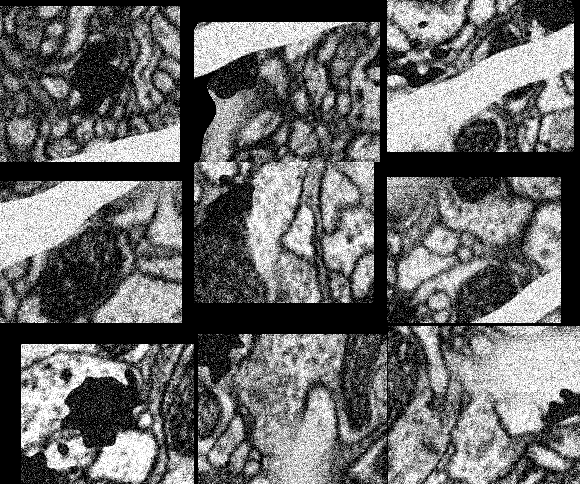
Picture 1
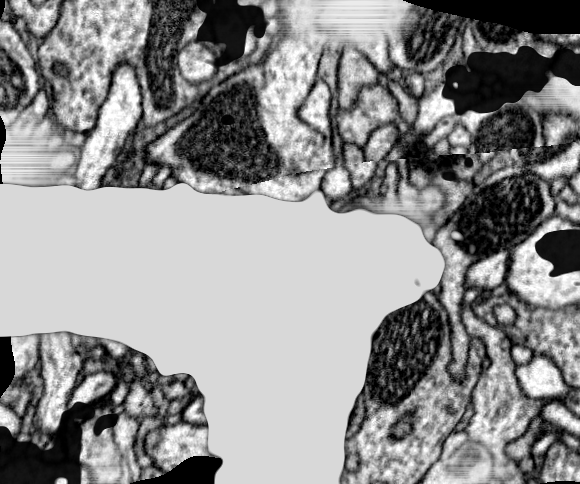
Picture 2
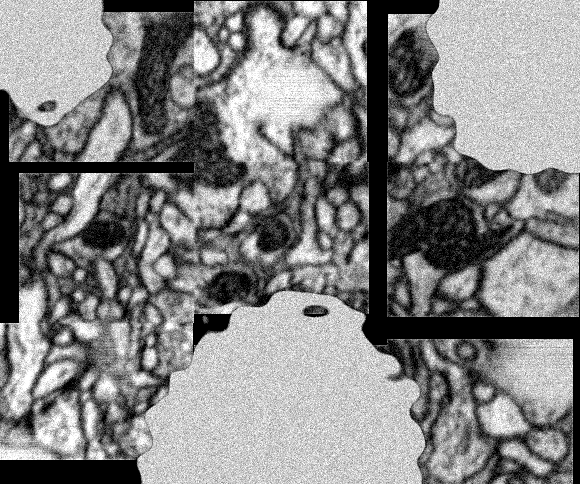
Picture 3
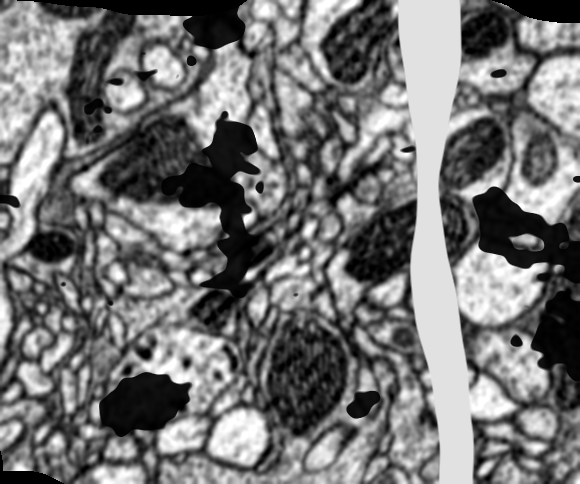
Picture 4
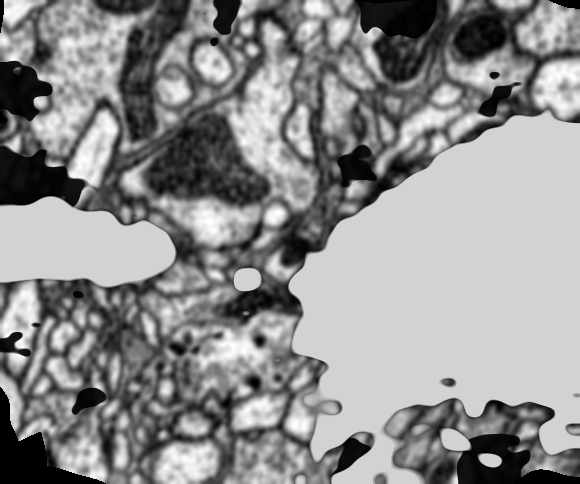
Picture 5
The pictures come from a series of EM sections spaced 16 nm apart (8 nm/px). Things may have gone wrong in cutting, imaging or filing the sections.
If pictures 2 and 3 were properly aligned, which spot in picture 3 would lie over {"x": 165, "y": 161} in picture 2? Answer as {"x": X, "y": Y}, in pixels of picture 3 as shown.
{"x": 163, "y": 184}

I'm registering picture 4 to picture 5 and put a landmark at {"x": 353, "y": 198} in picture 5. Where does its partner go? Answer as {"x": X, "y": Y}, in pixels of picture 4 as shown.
{"x": 319, "y": 199}

